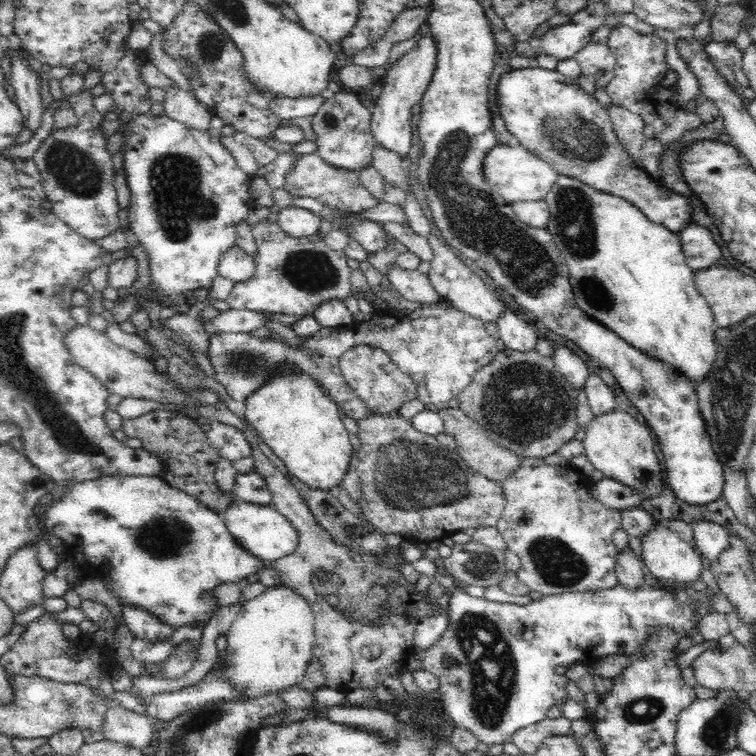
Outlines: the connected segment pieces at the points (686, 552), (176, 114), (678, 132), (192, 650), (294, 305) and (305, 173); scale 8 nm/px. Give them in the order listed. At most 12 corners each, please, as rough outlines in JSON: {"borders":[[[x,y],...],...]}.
{"borders":[[[665,521],[643,535],[655,577],[687,591],[703,585],[704,564]],[[176,84],[162,89],[164,116],[194,130],[210,128],[212,112]],[[626,25],[609,34],[607,93],[663,146],[704,123],[676,101],[666,41]],[[178,644],[166,662],[140,664],[142,675],[182,677],[198,656],[198,646]],[[251,227],[254,274],[230,309],[312,316],[352,296],[343,250]],[[300,155],[282,187],[352,214],[380,204],[359,173]]]}

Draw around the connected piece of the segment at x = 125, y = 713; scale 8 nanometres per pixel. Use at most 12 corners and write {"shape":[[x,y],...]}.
{"shape":[[115,705],[104,739],[140,749],[153,742],[148,717]]}

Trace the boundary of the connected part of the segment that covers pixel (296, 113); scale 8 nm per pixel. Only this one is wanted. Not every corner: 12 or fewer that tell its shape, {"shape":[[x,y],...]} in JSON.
{"shape":[[274,98],[270,112],[279,120],[314,116],[325,100]]}

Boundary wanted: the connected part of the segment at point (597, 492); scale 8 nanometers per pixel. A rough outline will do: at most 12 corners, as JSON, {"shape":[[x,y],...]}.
{"shape":[[612,478],[591,488],[591,495],[606,508],[632,510],[643,498]]}

